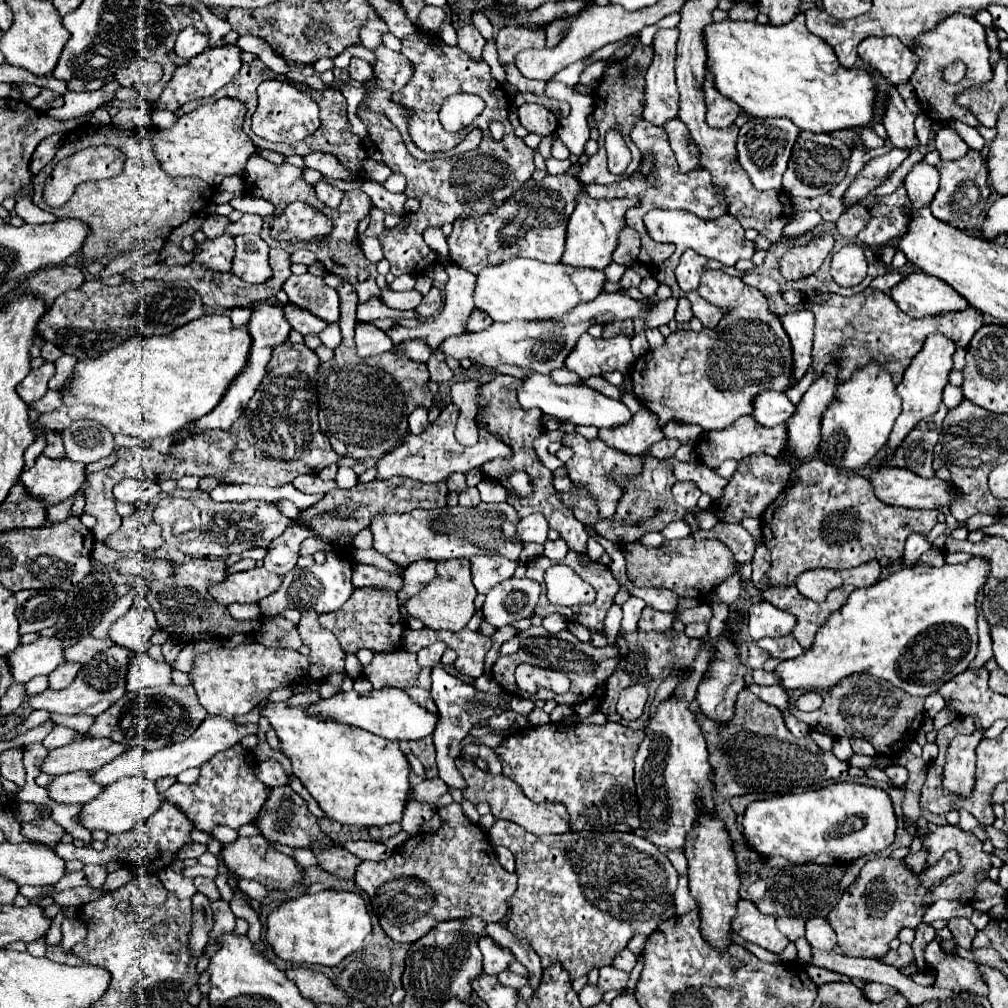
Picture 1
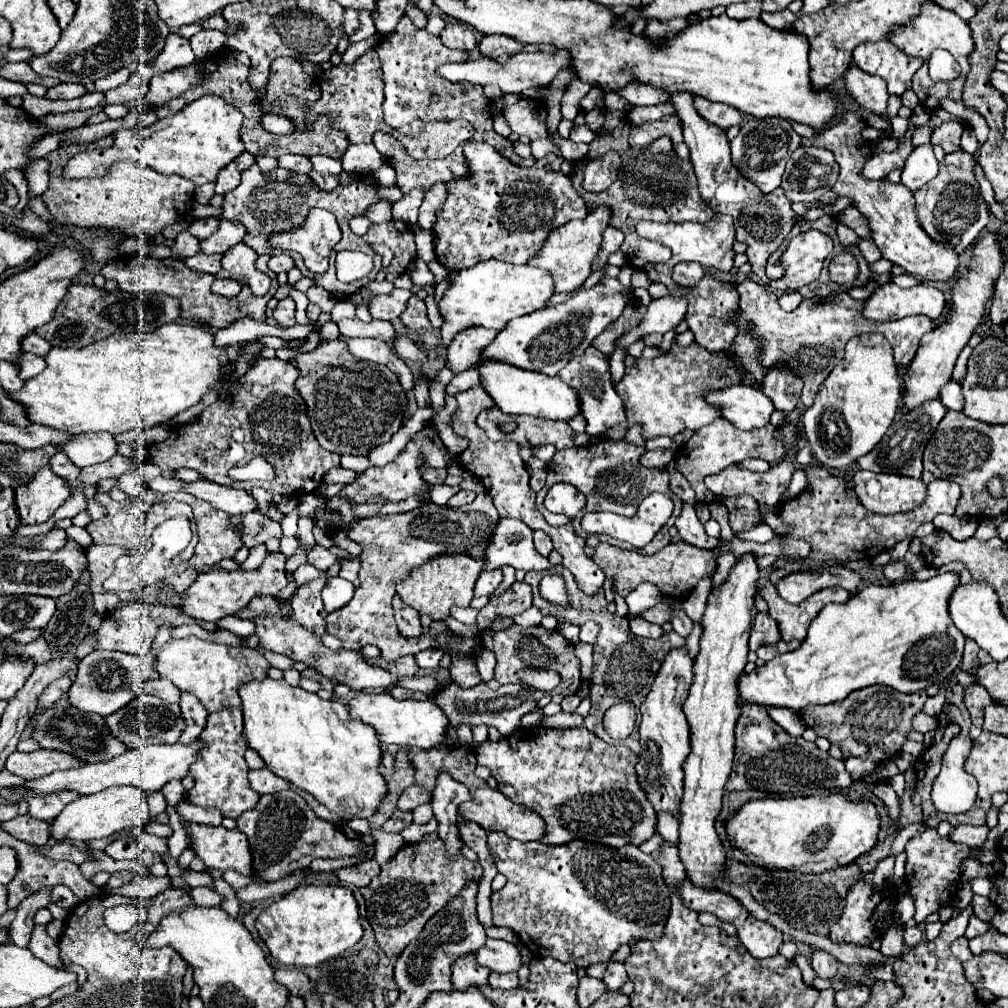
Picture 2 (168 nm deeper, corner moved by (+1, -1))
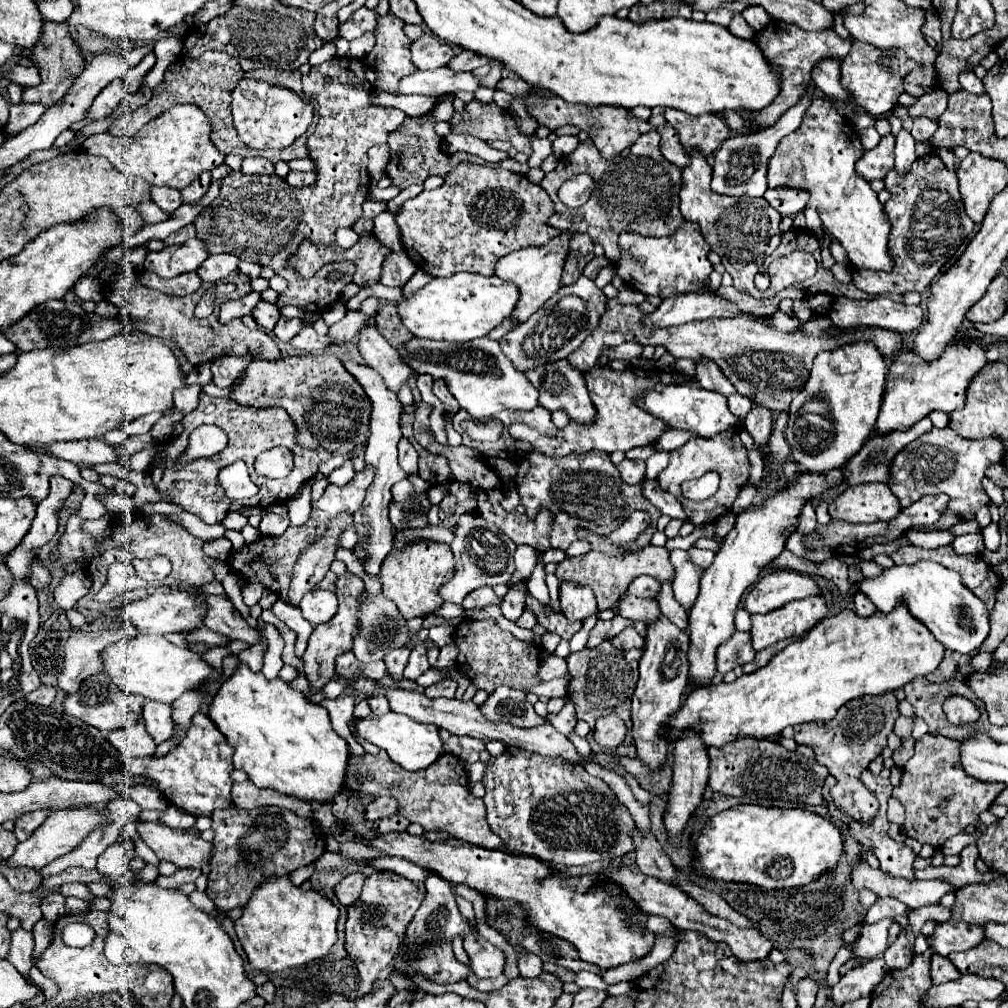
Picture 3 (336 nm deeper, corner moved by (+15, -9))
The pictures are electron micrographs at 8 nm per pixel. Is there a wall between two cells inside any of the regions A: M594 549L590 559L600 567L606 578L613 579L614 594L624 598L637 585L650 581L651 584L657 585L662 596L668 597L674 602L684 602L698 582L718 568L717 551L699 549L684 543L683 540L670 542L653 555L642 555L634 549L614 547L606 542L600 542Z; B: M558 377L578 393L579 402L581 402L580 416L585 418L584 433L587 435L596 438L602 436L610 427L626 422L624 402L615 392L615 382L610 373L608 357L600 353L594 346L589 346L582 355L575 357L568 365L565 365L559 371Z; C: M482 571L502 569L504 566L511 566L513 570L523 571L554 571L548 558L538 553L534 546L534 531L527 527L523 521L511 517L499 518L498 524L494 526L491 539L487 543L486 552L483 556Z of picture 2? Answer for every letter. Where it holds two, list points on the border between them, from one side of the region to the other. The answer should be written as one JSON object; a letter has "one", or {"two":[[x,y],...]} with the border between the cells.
{"A":"one","B":"one","C":"one"}

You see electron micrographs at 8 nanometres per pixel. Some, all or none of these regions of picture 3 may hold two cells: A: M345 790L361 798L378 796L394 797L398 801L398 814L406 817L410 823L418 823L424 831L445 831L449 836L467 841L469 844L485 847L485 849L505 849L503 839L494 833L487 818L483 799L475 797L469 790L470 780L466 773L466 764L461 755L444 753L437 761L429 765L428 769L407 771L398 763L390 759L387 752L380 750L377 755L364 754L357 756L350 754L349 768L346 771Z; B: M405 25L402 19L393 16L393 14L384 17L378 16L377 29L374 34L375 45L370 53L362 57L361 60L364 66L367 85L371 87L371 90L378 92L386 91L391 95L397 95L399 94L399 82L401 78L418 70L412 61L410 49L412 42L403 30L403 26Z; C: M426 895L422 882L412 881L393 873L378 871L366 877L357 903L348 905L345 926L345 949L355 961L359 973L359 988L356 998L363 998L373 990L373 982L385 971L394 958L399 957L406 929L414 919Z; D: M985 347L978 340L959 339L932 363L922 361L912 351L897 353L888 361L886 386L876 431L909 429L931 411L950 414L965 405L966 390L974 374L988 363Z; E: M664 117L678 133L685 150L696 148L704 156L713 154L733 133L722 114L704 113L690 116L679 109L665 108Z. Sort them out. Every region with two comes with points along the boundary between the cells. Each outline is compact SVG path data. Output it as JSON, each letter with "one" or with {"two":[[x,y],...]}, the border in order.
{"A":"one","B":"one","C":"one","D":"one","E":"one"}

